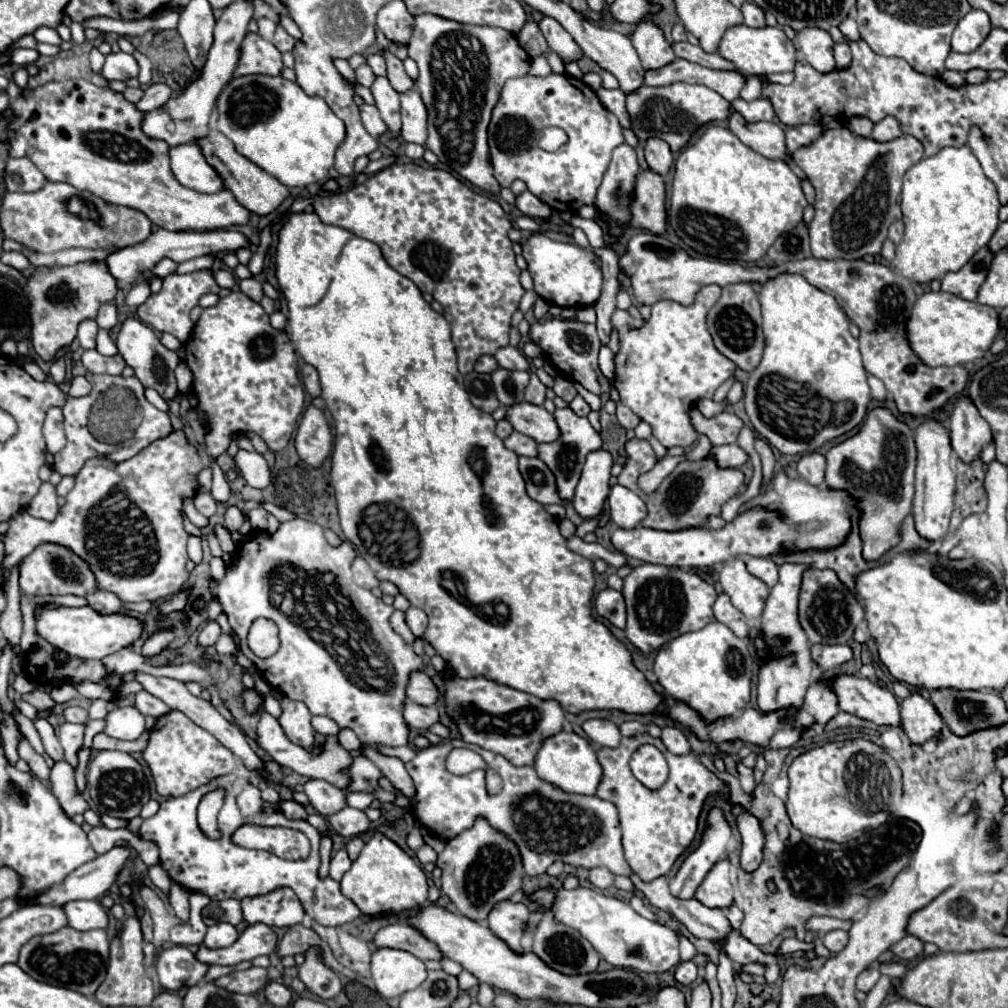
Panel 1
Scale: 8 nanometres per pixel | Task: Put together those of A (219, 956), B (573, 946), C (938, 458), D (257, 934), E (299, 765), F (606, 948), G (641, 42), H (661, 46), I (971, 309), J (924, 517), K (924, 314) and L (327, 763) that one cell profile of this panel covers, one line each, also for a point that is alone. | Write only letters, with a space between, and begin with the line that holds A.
A D
B
C J
E L
F
G H
I K

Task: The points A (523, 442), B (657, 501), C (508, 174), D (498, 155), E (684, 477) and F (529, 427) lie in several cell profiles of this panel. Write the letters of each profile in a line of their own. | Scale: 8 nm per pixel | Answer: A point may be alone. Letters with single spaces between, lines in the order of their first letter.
A
B E
C D
F

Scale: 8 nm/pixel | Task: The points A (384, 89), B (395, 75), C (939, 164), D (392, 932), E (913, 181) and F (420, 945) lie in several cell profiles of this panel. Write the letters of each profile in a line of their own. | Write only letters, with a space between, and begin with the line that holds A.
A
B
C E
D F

